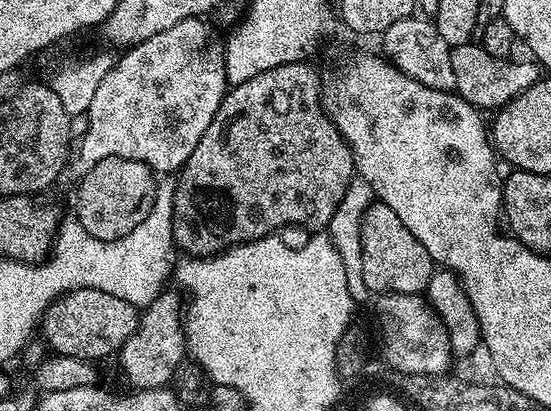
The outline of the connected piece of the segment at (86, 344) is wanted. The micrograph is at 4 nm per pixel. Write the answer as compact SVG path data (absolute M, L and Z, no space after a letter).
M97 287L67 291L59 299L53 301L44 311L38 324L39 334L44 334L48 342L49 352L99 361L107 355L115 356L121 345L134 333L140 324L141 312L130 301L122 301L122 297L114 297L111 293L102 293Z

